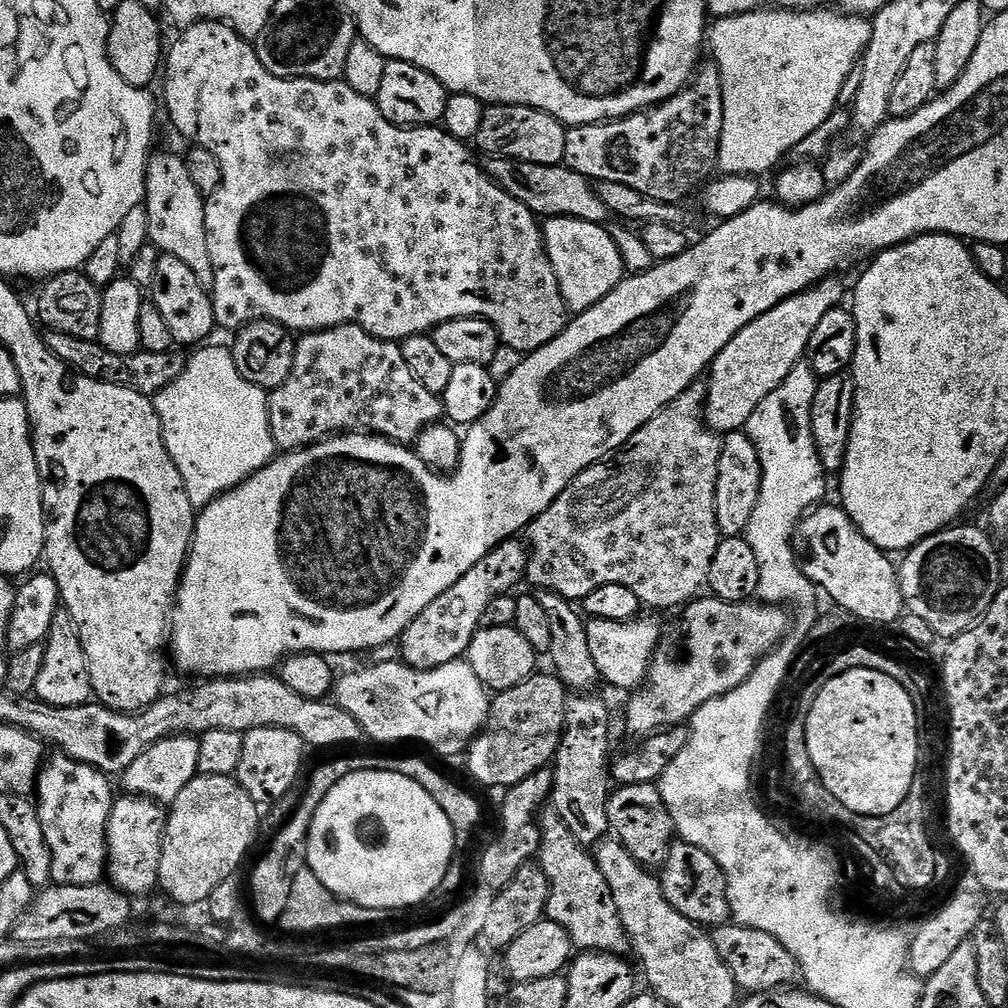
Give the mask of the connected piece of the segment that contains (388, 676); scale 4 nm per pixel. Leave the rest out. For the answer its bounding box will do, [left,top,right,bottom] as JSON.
[334,658,490,756]

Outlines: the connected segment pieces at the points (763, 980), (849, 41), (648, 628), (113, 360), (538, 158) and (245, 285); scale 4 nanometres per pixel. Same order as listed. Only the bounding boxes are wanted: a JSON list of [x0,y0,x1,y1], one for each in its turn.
[[714,922,798,993],[706,6,871,176],[586,618,662,690],[46,331,186,398],[474,104,568,166],[162,20,570,353]]

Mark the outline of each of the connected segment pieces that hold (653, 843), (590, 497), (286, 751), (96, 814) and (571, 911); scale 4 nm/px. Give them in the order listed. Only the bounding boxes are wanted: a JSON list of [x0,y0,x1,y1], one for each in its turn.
[[608,784,676,865],[526,383,722,608],[235,728,306,806],[34,754,114,886],[538,811,630,957]]

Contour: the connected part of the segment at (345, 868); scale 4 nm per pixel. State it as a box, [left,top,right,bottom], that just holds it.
[306,768,458,914]

